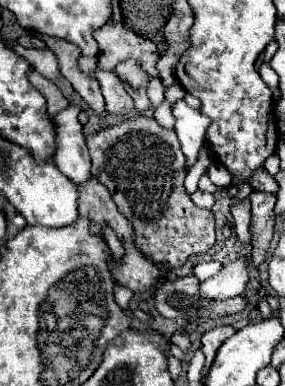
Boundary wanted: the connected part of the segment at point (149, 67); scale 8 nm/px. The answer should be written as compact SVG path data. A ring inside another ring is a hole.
M108 21L102 29L96 29L94 39L100 45L98 61L104 71L112 71L124 59L136 59L146 73L156 77L156 61L160 55L152 41L132 33L116 21Z

